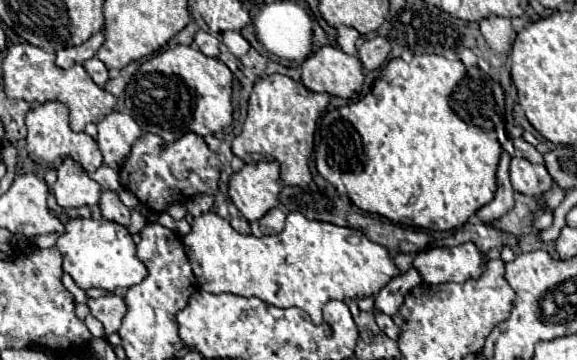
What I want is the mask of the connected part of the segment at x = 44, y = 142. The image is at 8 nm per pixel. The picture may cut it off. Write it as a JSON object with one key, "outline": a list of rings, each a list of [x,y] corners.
{"outline":[[[46,101],[42,105],[34,105],[28,113],[26,113],[26,151],[28,157],[44,167],[58,167],[64,159],[74,159],[78,161],[86,173],[94,173],[102,163],[104,157],[96,145],[96,141],[86,135],[86,133],[74,133],[68,127],[68,109],[64,105],[60,105],[60,101]]]}

